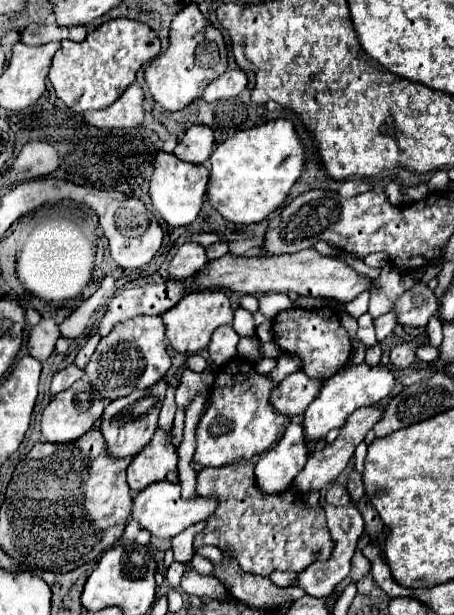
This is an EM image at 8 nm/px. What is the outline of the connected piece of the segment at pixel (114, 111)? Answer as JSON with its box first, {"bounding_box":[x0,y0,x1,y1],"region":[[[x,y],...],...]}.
{"bounding_box":[85,82,143,128],"region":[[[133,82],[125,94],[105,110],[85,112],[85,120],[97,128],[135,128],[143,122],[143,90]]]}

